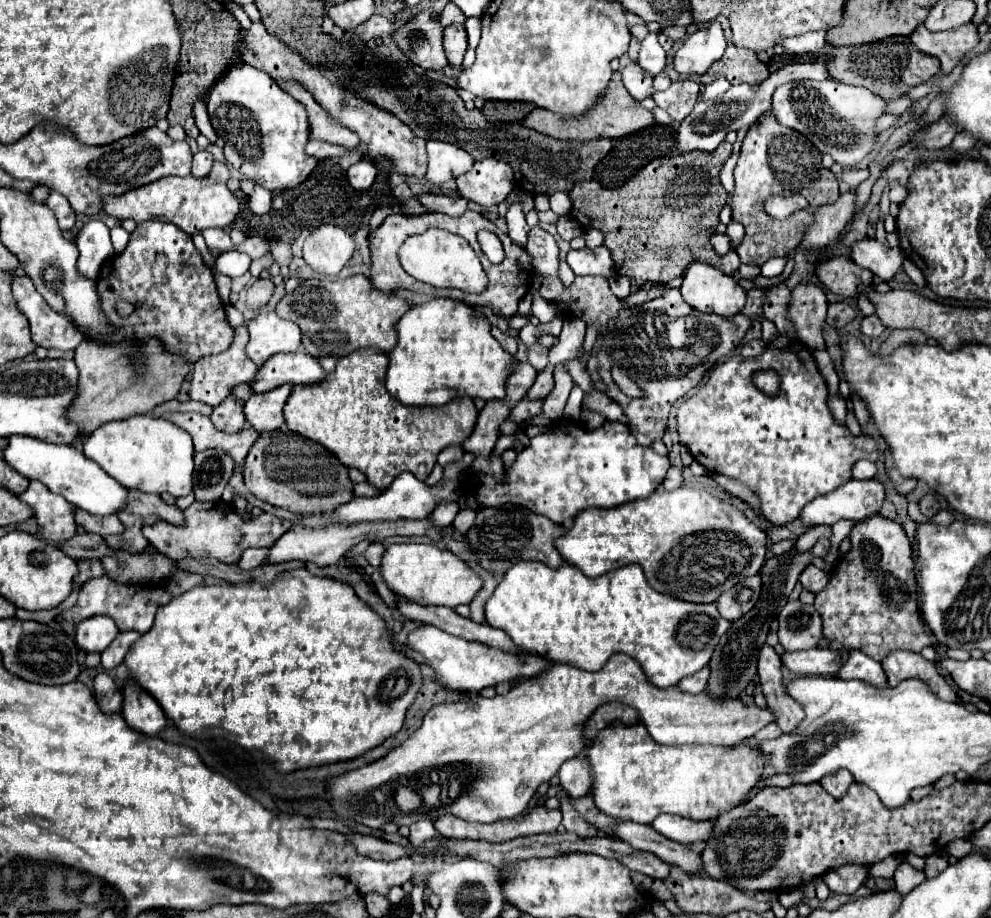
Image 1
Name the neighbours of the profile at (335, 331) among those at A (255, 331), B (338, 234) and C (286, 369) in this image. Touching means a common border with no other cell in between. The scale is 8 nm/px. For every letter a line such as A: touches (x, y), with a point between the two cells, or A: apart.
A: touches (293, 322)
B: touches (328, 277)
C: touches (309, 353)

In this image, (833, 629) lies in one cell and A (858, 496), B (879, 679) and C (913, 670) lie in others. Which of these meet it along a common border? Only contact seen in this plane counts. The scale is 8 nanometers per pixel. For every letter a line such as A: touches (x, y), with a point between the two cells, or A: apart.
A: touches (867, 517)
B: touches (865, 654)
C: touches (899, 649)

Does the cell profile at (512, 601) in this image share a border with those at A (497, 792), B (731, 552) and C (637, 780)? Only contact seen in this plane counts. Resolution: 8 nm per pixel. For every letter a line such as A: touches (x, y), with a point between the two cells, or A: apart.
A: touches (606, 662)
B: touches (644, 577)
C: apart

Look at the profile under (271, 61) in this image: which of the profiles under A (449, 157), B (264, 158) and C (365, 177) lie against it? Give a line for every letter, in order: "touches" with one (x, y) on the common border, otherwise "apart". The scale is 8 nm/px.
A: touches (427, 158)
B: touches (259, 69)
C: touches (367, 159)

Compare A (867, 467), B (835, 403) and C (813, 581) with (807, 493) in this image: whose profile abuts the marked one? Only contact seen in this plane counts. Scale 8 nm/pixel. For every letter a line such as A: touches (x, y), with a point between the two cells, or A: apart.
A: touches (857, 461)
B: touches (831, 414)
C: apart

